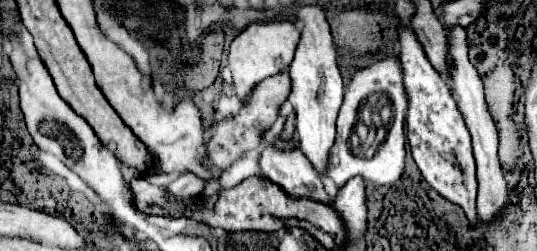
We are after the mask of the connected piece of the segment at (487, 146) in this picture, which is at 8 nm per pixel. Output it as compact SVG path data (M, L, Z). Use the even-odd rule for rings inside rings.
M457 27L447 31L447 41L449 41L449 73L447 73L447 85L451 87L459 111L465 119L465 125L473 137L473 153L477 161L477 181L479 181L479 193L477 193L477 215L481 221L489 223L501 209L505 207L507 201L507 183L503 179L503 171L497 159L497 129L495 123L487 111L487 103L483 97L483 83L477 73L477 69L469 61L469 47L467 47L467 31Z

